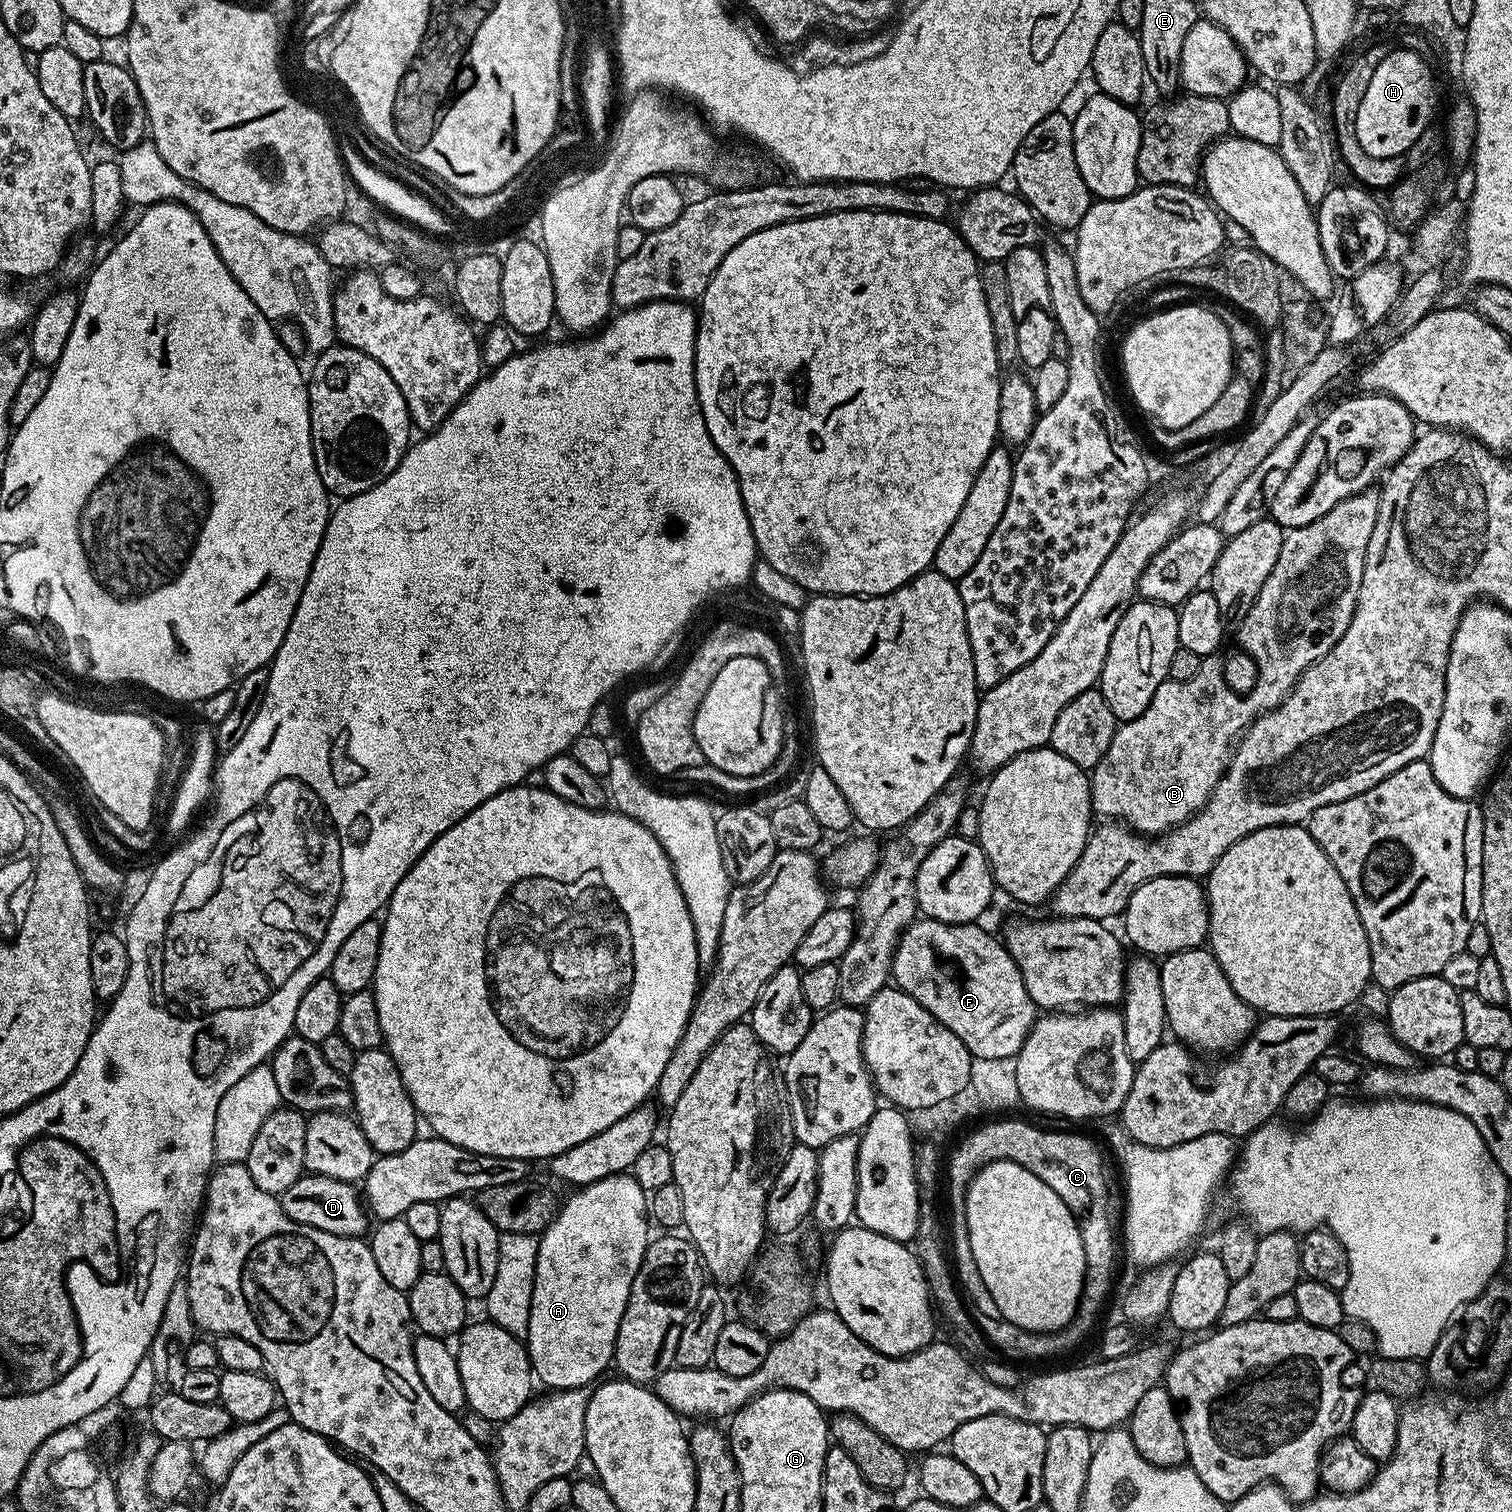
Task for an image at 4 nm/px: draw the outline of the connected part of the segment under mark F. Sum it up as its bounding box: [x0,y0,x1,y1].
[891,918,1038,1059]

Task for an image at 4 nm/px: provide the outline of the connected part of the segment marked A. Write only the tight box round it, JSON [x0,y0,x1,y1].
[526,1174,650,1390]

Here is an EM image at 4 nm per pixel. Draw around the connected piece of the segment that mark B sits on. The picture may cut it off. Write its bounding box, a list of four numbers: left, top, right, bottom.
[1091,487,1379,838]

